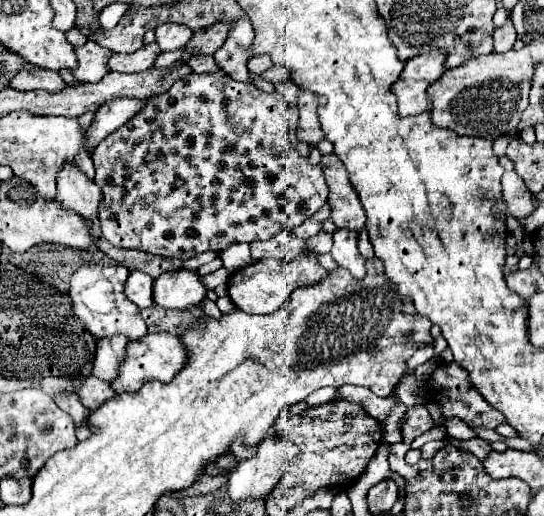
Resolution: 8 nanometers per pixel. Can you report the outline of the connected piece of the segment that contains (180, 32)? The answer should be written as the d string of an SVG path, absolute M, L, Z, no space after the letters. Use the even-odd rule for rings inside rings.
M161 24L155 28L155 34L157 34L159 48L163 52L167 52L167 50L183 48L191 40L193 30L187 26L181 26L181 24Z

